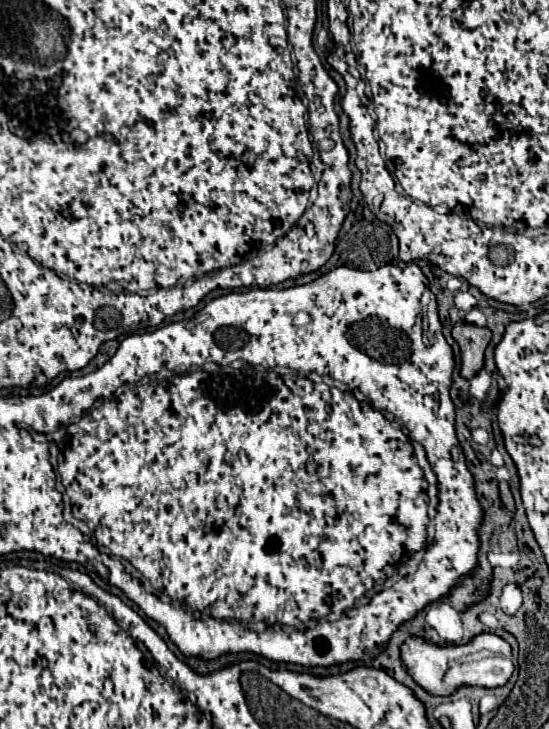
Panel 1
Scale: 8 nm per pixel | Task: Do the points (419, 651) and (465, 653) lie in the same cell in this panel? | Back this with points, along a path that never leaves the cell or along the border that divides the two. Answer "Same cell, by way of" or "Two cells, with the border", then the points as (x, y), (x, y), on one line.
Same cell, by way of (442, 654)

